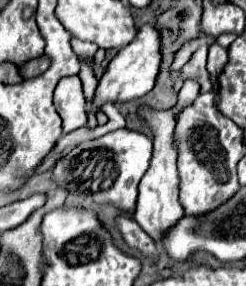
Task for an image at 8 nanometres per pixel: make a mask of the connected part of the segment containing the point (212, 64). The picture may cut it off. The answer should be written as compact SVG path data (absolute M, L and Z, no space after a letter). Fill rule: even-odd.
M211 46L209 48L209 62L207 62L207 70L211 72L211 78L213 78L213 90L217 92L217 74L219 70L223 70L227 62L227 50L221 48L221 46Z

